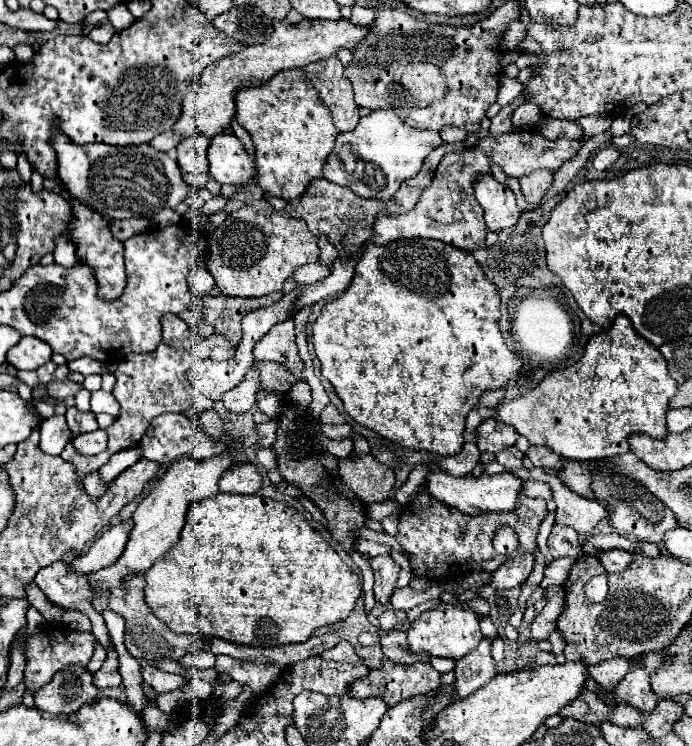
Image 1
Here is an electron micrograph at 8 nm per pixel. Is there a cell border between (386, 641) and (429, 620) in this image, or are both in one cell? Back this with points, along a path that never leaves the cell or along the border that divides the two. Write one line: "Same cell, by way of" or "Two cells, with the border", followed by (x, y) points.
Two cells, with the border (407, 633), (408, 649), (412, 653), (426, 654), (427, 656), (429, 656)

